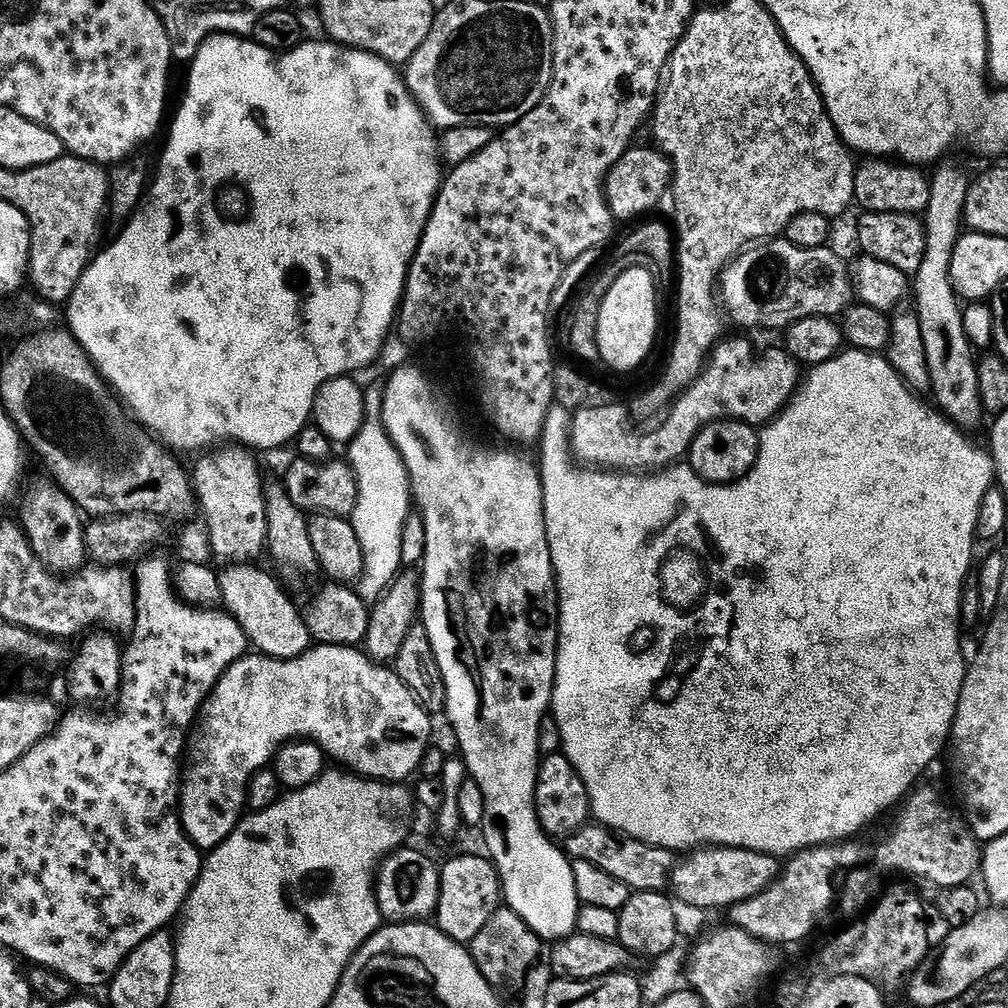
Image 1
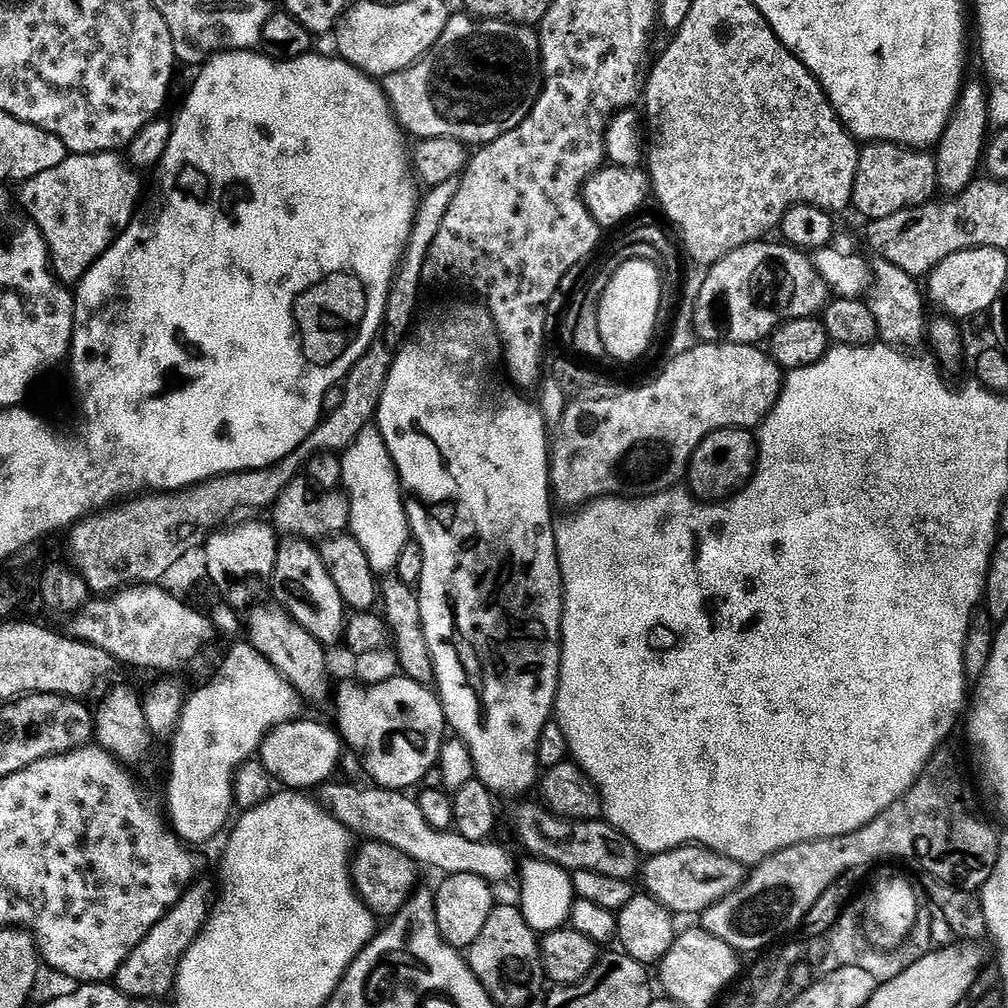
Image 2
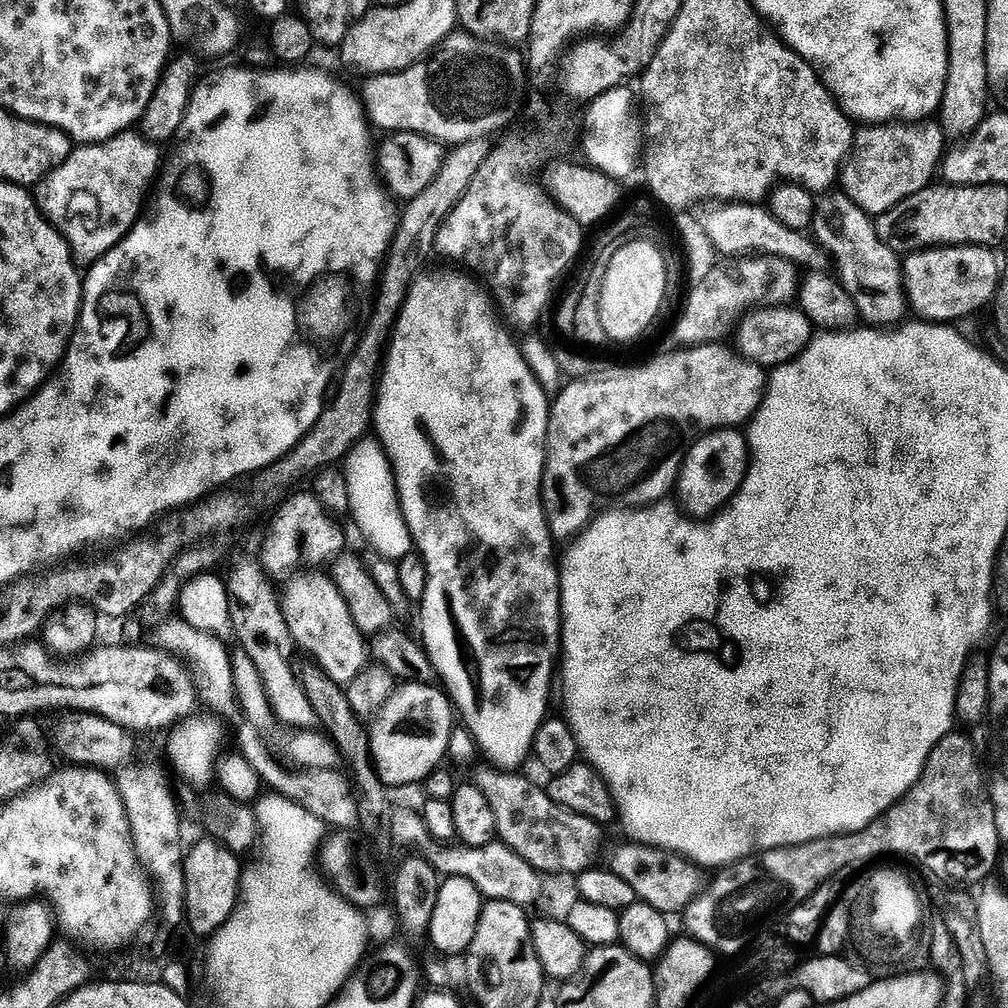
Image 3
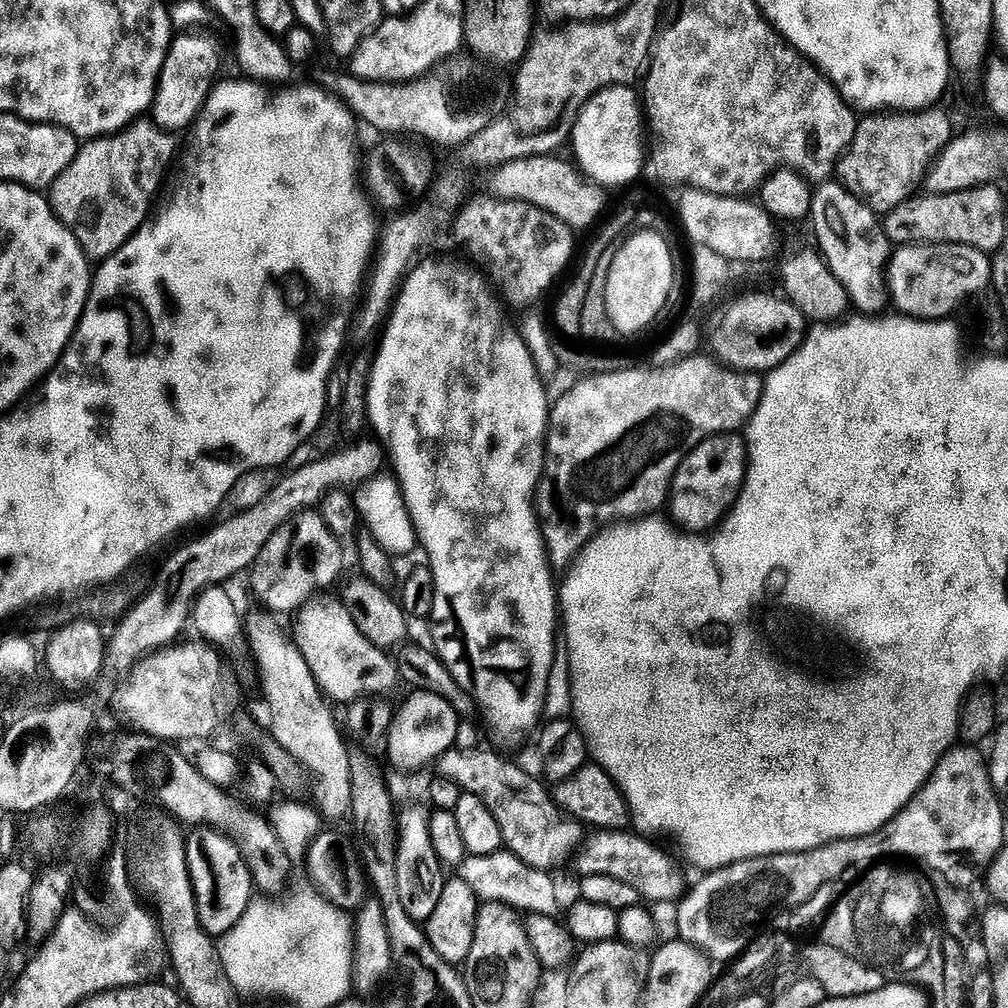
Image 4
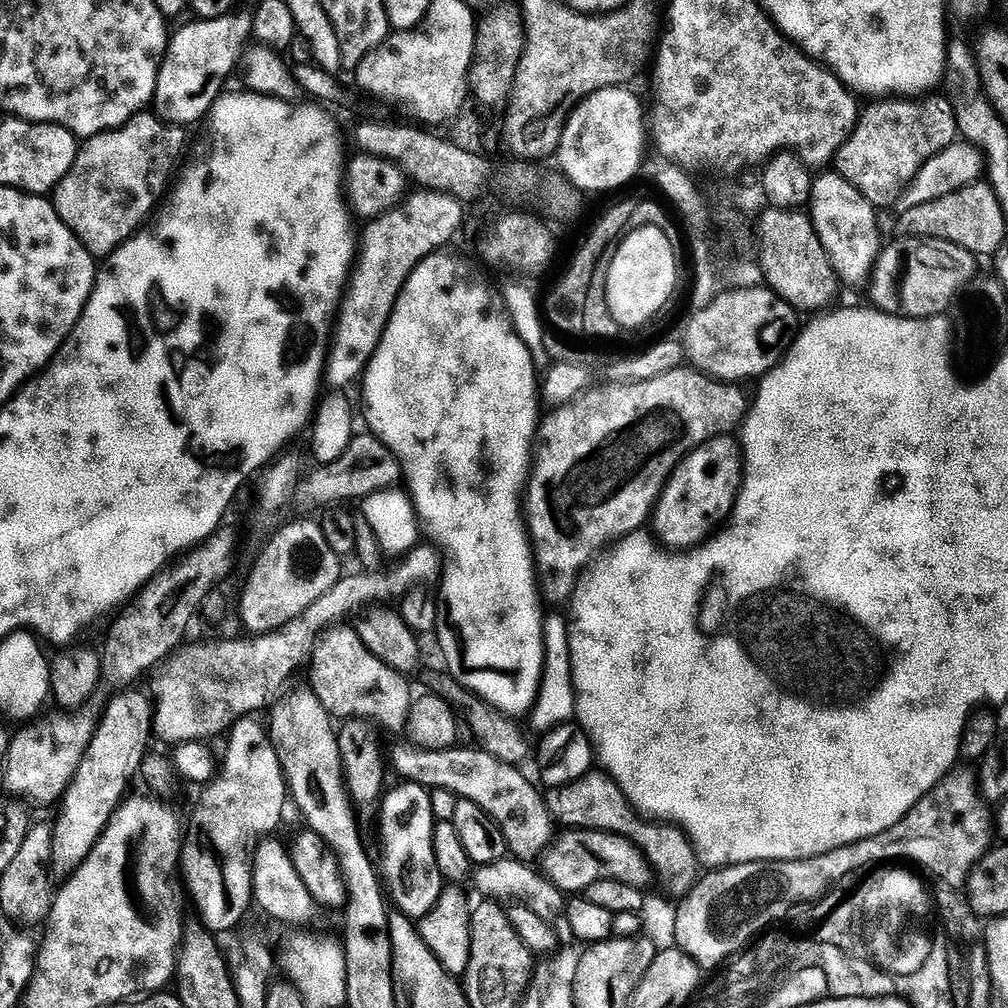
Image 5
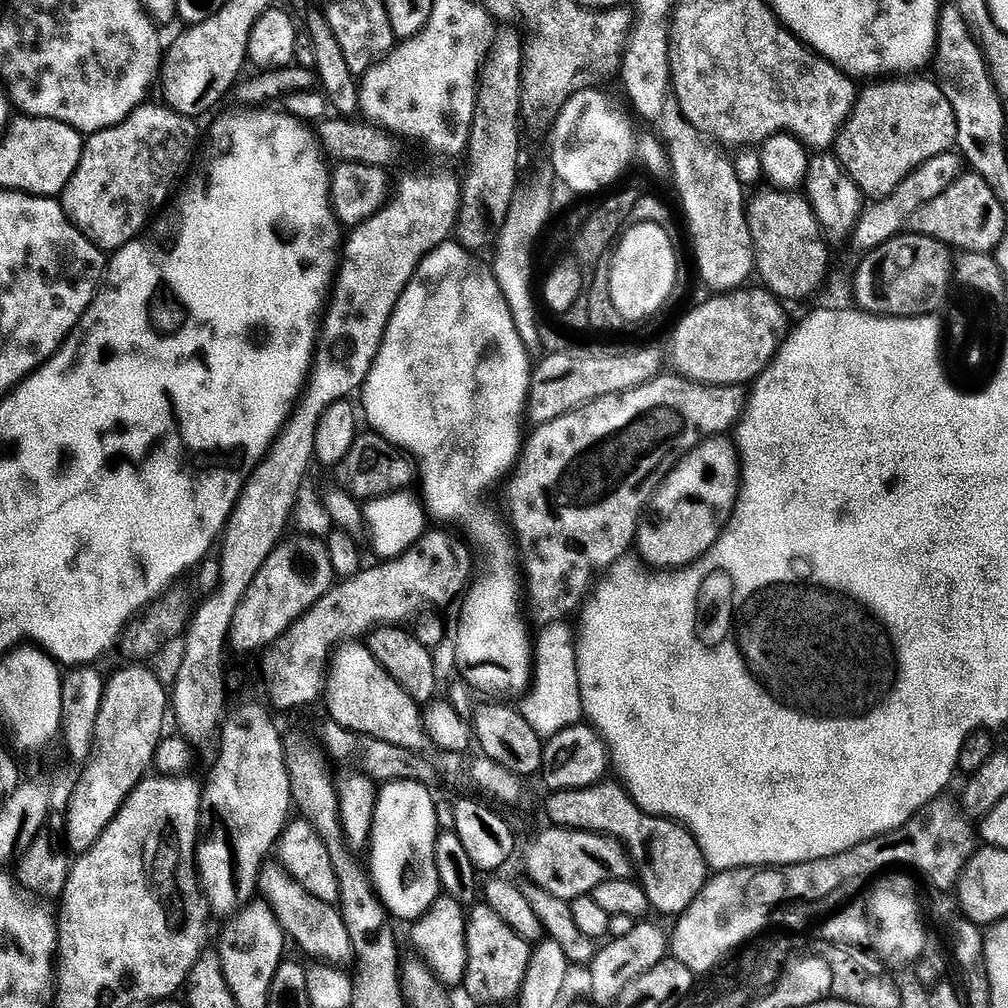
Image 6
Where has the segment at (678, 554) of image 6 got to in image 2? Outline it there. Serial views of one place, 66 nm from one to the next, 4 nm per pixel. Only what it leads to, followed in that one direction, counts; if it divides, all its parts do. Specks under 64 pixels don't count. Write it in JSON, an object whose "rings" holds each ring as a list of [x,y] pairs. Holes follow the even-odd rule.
{"rings":[[[723,428],[717,432],[711,432],[706,439],[694,450],[692,462],[688,465],[687,483],[691,491],[695,493],[701,501],[720,502],[725,498],[731,497],[740,491],[749,480],[752,479],[753,472],[756,471],[758,459],[758,440],[755,435],[747,428]]]}

